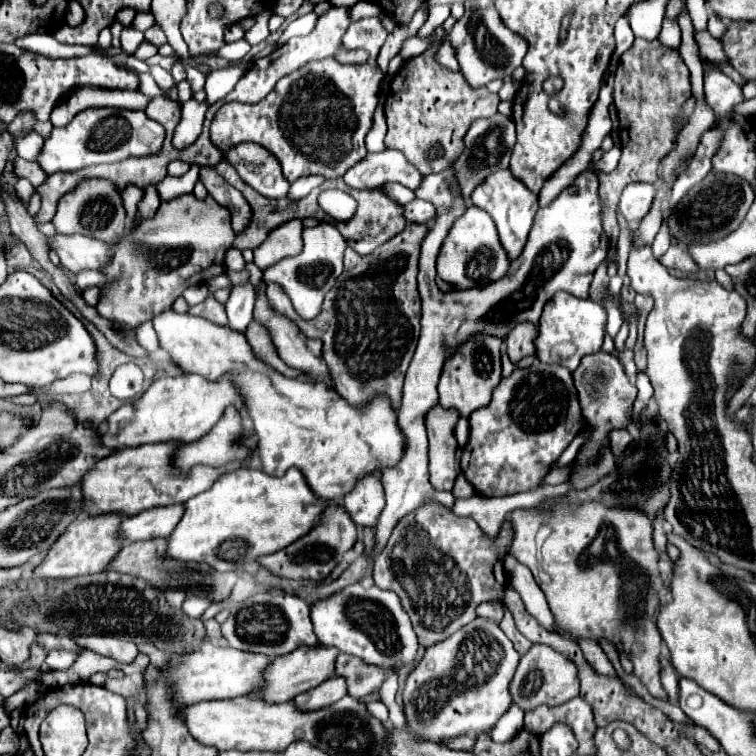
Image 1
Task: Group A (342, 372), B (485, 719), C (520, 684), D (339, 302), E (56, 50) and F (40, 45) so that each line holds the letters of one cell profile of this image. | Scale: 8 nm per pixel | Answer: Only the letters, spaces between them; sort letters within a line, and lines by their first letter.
A D
B
C
E F

